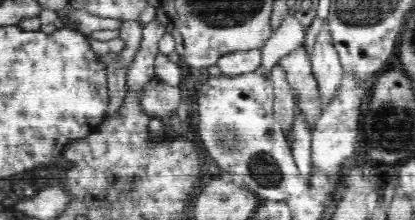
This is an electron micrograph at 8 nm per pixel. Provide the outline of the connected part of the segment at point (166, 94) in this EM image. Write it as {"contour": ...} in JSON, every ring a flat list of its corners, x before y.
{"contour":[[152,79,144,88,142,98,139,100,140,109,148,117,168,120,168,116,180,106,180,87,170,86,166,83,156,82]]}

